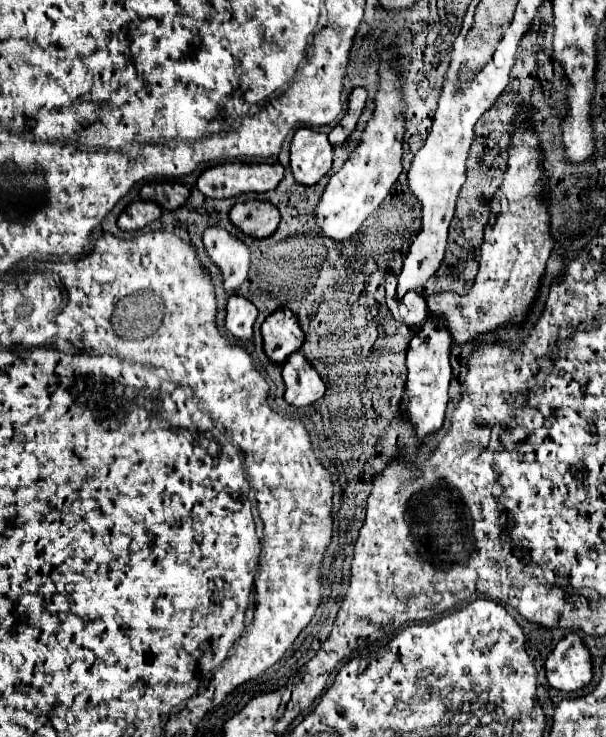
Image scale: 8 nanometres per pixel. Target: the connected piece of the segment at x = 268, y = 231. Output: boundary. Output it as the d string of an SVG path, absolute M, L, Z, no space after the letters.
M246 201L232 207L230 219L246 235L254 239L264 239L276 231L280 223L280 211L268 201Z

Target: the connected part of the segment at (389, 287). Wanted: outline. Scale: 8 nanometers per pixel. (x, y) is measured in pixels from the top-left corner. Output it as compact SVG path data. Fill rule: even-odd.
M386 277L386 301L396 321L404 321L410 325L420 325L428 317L425 298L416 291L408 292L403 298L396 295L396 277Z

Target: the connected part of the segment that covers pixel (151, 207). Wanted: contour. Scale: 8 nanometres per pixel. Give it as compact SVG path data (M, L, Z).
M140 199L140 201L132 201L132 203L126 207L126 215L130 215L130 217L134 217L134 219L132 219L130 225L126 223L126 227L122 227L122 229L140 229L140 227L148 225L150 221L158 219L158 217L162 215L162 209L160 209L160 205L154 203L154 201L142 201L142 199Z

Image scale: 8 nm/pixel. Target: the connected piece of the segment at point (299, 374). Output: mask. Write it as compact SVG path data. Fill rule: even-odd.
M300 351L292 353L282 369L284 383L286 383L286 393L284 399L290 405L296 407L306 407L318 401L326 393L326 385L308 361L308 357Z

